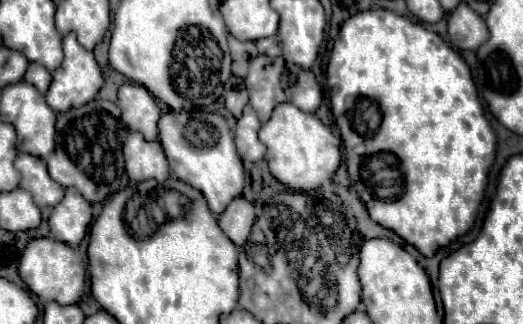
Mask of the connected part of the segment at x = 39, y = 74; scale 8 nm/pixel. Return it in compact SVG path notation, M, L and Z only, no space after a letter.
M30 64L28 70L26 70L24 80L26 80L28 84L36 86L36 88L40 90L40 94L46 94L46 92L48 92L48 86L50 86L50 82L52 82L52 76L50 76L50 72L48 72L44 66L40 66L40 64Z

